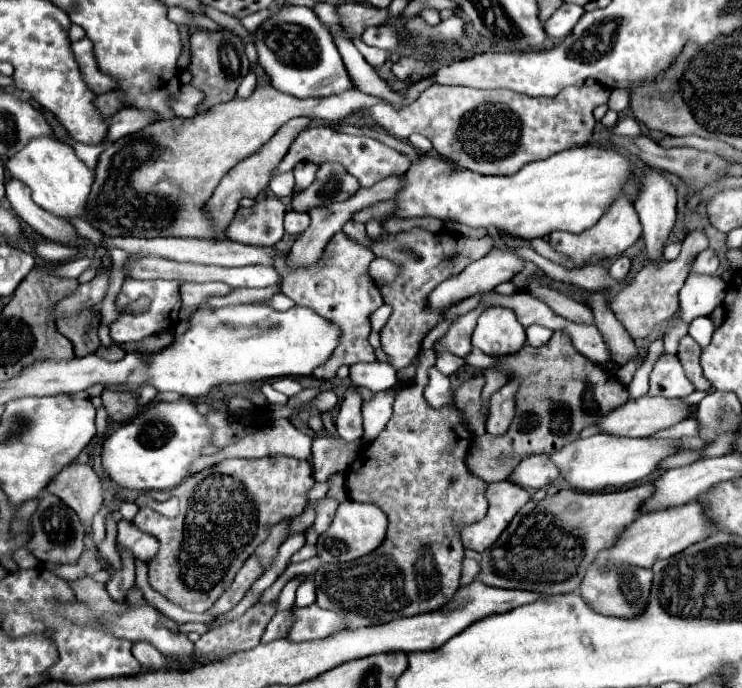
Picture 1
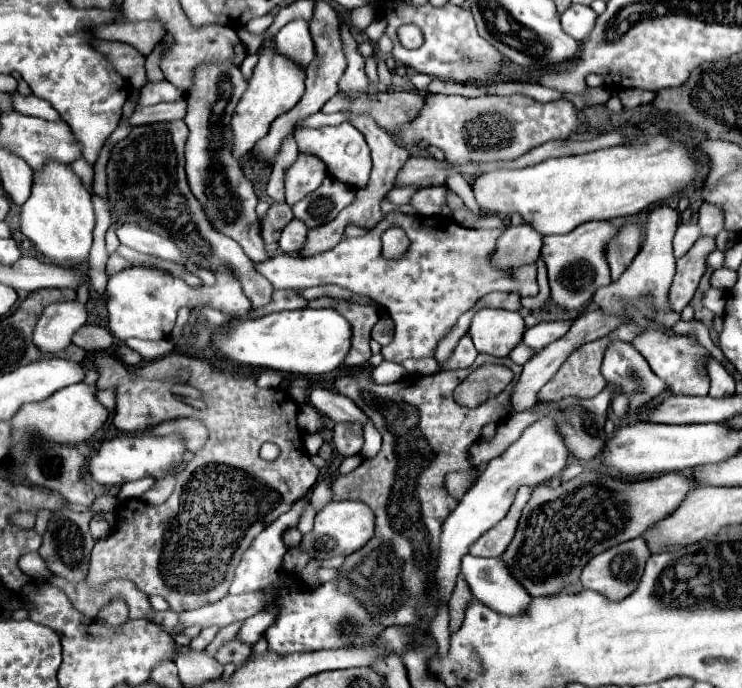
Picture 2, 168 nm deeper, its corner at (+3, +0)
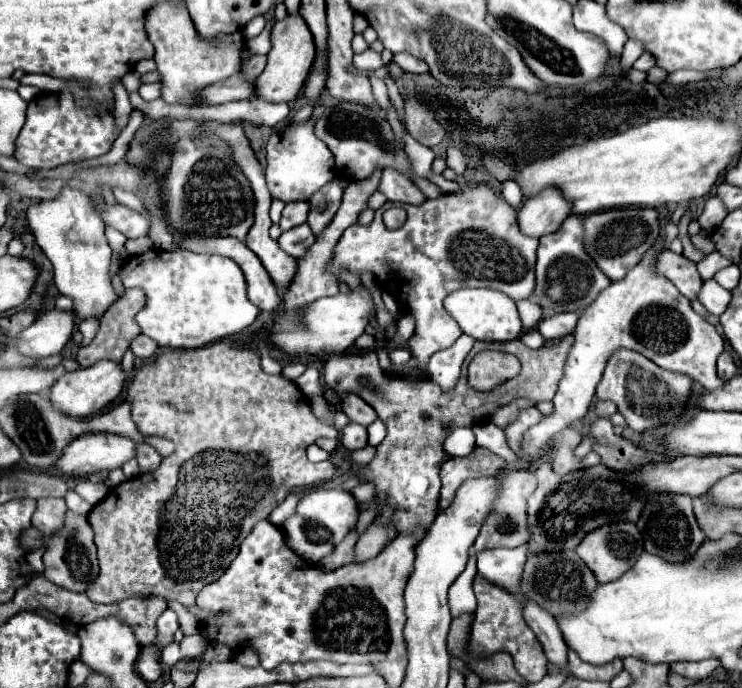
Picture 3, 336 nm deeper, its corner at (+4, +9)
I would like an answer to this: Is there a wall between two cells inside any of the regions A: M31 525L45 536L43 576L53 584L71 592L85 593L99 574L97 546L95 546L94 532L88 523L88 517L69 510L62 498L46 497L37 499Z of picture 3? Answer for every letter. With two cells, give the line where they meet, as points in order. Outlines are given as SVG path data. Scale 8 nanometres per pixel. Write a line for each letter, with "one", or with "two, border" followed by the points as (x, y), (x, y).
A: two, border (68, 509), (64, 513), (60, 527), (45, 539)

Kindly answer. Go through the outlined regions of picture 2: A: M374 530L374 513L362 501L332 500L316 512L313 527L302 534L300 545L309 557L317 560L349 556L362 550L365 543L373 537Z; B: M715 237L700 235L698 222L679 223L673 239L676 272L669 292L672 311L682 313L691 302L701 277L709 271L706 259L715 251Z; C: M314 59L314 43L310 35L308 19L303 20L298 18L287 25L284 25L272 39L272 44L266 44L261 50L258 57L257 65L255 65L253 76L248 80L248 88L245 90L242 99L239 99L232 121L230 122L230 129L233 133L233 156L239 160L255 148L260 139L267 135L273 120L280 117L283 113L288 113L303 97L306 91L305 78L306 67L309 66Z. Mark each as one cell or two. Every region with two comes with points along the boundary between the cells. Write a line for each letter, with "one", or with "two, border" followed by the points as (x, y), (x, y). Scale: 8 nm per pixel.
A: one
B: two, border (702, 236), (688, 249), (676, 259)
C: two, border (272, 43), (276, 49), (305, 68)

